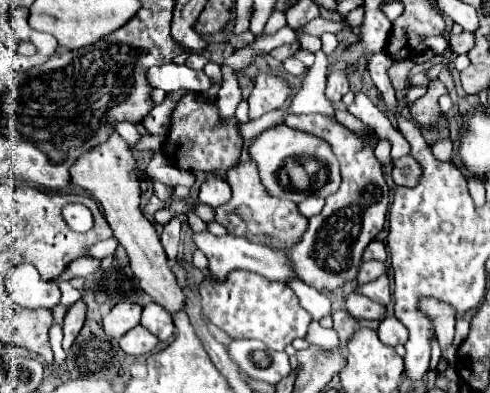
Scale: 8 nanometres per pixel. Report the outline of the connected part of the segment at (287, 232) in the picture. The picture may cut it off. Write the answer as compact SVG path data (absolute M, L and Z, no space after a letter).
M241 161L225 173L225 181L233 189L233 197L229 203L215 209L215 219L219 219L228 234L243 236L251 243L266 246L273 250L286 250L298 244L307 231L307 217L303 217L297 209L297 203L273 197L261 183L259 169L255 161Z

